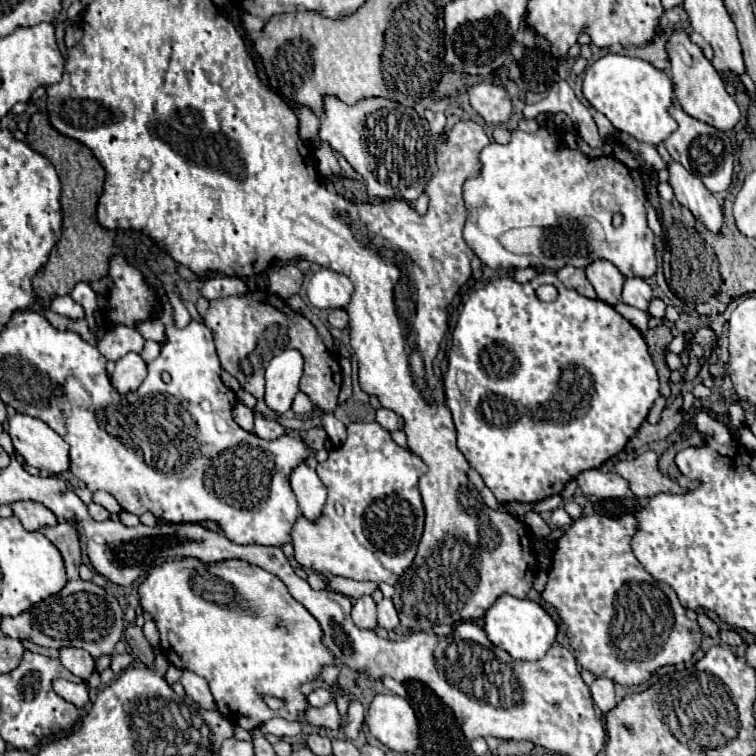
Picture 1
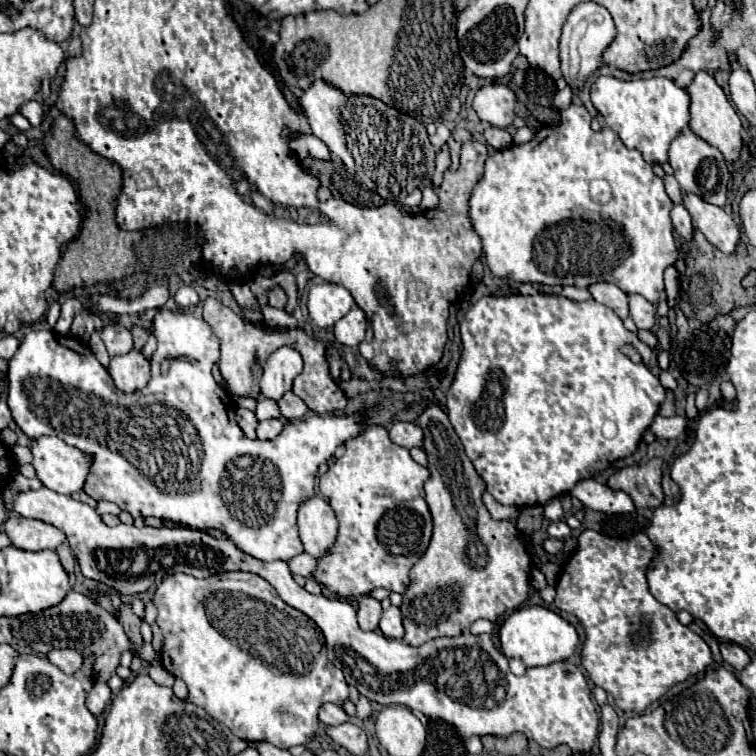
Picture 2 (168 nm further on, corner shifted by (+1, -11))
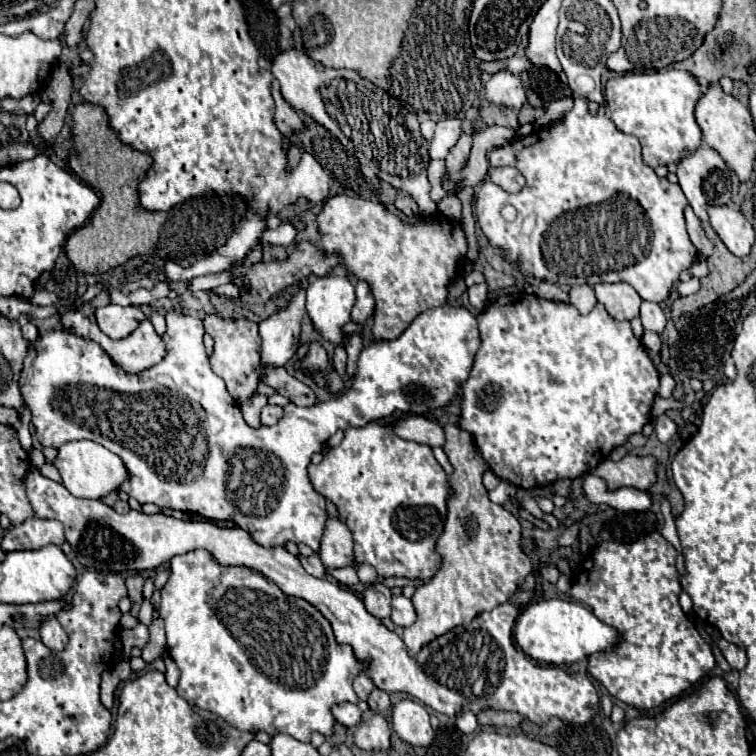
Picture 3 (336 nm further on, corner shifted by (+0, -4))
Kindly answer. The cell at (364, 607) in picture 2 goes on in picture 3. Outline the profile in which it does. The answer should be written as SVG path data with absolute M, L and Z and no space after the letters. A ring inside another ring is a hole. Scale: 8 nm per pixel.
M373 583L363 591L363 603L365 603L367 611L377 619L391 615L389 601L391 601L391 591L381 583Z

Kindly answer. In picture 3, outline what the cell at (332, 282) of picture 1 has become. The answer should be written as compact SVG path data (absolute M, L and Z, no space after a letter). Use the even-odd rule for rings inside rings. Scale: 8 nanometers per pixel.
M311 277L307 287L307 313L313 327L331 343L343 341L341 327L351 321L355 287L347 277Z

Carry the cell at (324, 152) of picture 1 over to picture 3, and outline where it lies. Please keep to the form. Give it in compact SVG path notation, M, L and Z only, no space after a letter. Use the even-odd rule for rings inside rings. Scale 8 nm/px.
M275 83L271 85L271 93L275 99L275 125L279 127L279 131L283 135L293 135L293 133L301 131L305 125L299 119L299 113L281 97L281 91Z

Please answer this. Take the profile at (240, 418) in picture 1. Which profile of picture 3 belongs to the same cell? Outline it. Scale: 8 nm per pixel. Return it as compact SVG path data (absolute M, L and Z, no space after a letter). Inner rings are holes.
M253 395L249 397L247 401L241 403L241 413L243 413L243 419L247 421L249 427L259 427L259 413L261 409L267 405L267 397L265 395Z

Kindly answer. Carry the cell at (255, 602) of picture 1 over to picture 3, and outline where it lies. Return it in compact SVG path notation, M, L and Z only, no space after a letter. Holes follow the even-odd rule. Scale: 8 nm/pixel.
M203 549L193 551L193 553L185 553L185 555L177 555L171 561L171 575L165 583L165 587L161 589L161 609L159 609L161 619L165 621L165 633L167 633L167 651L171 655L171 659L177 663L177 667L181 669L181 679L177 685L177 693L181 693L181 697L191 703L197 705L205 711L211 711L215 715L219 715L221 719L225 719L229 725L233 725L239 731L265 731L269 735L277 735L277 733L287 733L297 741L307 743L311 733L323 733L323 735L331 735L333 733L333 725L335 719L331 715L331 707L335 703L357 703L357 695L353 691L353 679L361 673L361 663L353 657L353 649L349 649L349 645L339 645L333 637L333 629L329 625L329 621L307 601L303 599L295 599L285 595L273 581L269 581L267 577L263 577L259 571L253 571L249 567L223 567L217 565L217 561L213 561L213 557L209 557L209 553L205 553Z

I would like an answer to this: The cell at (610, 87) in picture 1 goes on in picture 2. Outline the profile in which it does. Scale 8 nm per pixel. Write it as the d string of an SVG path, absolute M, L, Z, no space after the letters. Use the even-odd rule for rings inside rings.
M600 76L590 88L590 98L596 110L604 116L608 128L620 136L626 148L640 150L648 164L668 162L670 142L682 130L686 130L690 122L688 92L668 78L616 80L610 76Z

